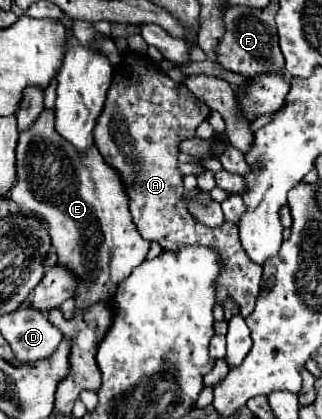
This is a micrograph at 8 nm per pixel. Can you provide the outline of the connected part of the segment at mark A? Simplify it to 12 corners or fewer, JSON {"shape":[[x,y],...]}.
{"shape":[[150,57],[116,65],[94,143],[140,235],[222,251],[218,303],[248,317],[262,267],[238,227],[192,219],[178,143],[204,103]]}

